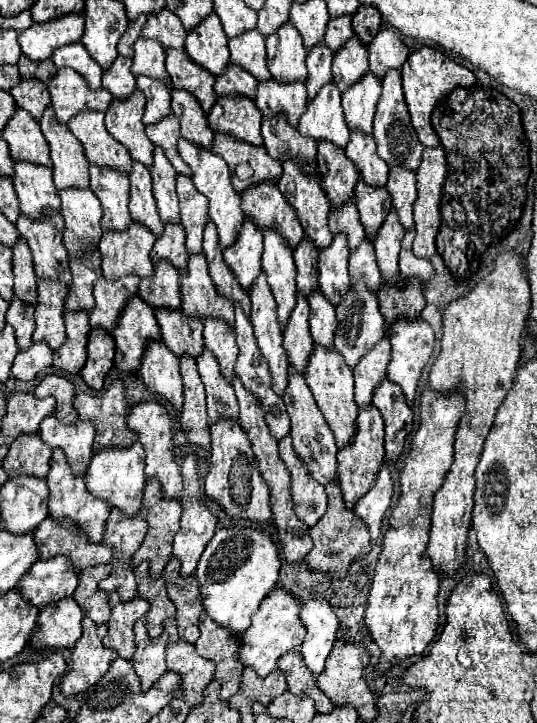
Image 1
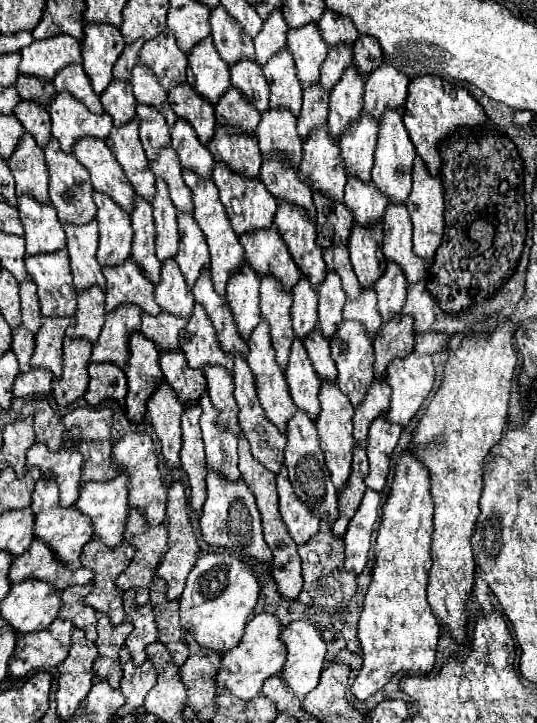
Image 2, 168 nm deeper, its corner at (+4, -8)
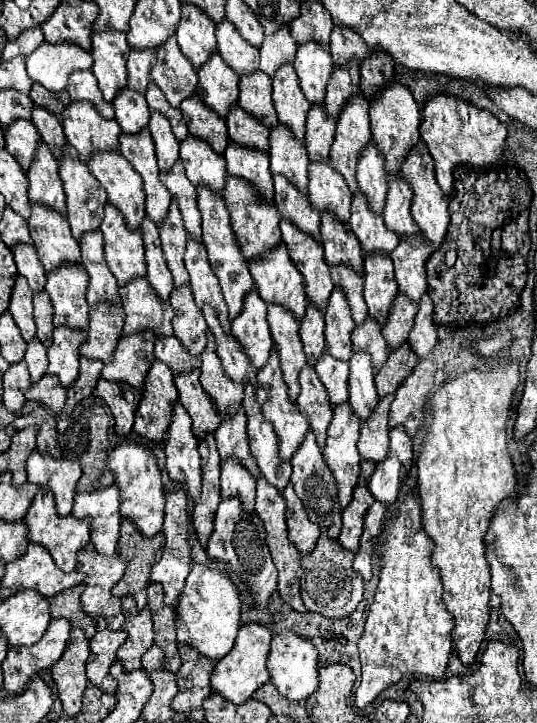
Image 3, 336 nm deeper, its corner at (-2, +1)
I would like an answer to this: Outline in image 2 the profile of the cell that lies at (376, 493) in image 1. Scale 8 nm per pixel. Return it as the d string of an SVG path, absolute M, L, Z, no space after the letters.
M366 490L358 512L354 514L348 530L344 534L346 542L346 568L360 574L368 562L370 536L374 530L374 522L380 510L380 494L374 490Z

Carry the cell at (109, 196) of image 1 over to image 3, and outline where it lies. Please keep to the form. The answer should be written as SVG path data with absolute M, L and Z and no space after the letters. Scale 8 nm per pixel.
M106 205L104 213L106 217L100 227L104 235L104 255L118 285L122 287L132 279L146 277L142 235L124 225L124 217L116 207Z

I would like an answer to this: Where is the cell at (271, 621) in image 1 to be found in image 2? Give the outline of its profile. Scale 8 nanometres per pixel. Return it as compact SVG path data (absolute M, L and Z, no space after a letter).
M256 614L248 624L246 624L246 634L242 638L242 642L236 648L230 648L228 652L224 652L222 656L222 666L218 670L216 676L216 684L218 688L228 688L234 696L242 698L242 700L252 700L266 678L270 678L272 674L278 674L284 666L286 660L286 648L284 642L280 640L282 634L282 624L276 618L276 614Z

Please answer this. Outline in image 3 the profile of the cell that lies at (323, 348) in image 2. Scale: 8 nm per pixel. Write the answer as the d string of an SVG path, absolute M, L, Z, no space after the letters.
M324 351L322 357L318 359L316 373L328 391L328 399L332 407L348 401L348 375L350 375L348 363L334 359L332 355Z

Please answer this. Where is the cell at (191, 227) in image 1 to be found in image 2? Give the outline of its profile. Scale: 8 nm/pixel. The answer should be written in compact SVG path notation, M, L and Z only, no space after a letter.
M178 214L178 230L180 230L180 248L176 254L176 262L186 278L188 288L192 288L200 276L202 266L210 264L208 246L204 240L204 234L200 232L196 220L192 220L192 214Z

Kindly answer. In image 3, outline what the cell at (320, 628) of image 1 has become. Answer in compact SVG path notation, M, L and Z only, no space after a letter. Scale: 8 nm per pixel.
M282 631L272 637L272 649L266 667L270 671L270 681L278 693L296 703L302 703L318 687L318 651L308 639L302 639L292 631Z

